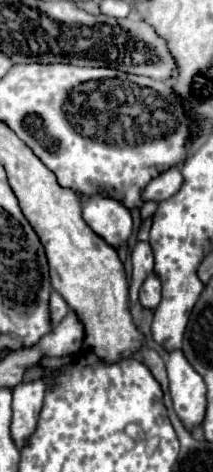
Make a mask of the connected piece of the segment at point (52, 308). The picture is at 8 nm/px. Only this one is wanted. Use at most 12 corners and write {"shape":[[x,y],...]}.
{"shape":[[51,293],[49,317],[57,325],[69,307],[59,293]]}

